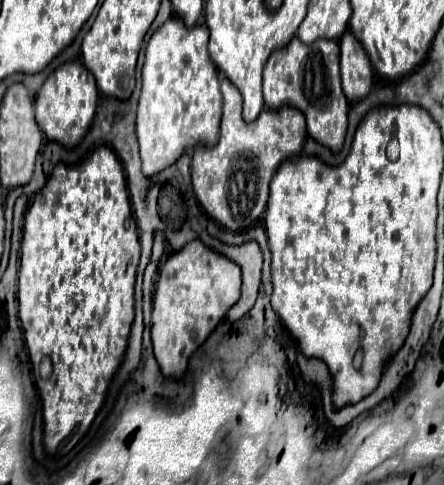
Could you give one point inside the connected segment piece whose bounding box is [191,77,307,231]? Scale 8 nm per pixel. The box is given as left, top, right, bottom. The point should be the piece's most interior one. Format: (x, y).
(218, 171)

